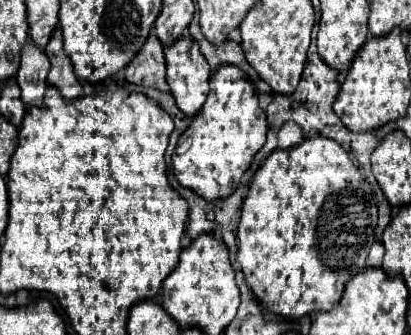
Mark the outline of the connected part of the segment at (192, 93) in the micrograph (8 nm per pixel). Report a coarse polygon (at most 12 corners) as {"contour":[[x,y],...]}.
{"contour":[[197,41],[165,47],[167,83],[193,117],[209,95],[211,67]]}

